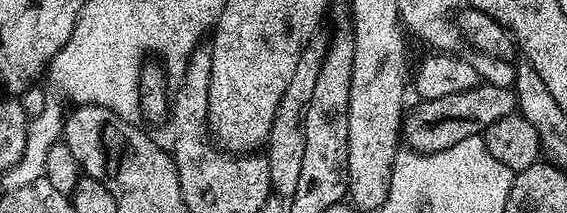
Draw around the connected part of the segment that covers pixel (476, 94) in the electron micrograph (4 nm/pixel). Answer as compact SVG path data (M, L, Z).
M483 83L470 91L458 91L442 99L420 101L417 109L407 114L402 122L402 141L413 153L437 153L470 139L483 135L498 119L506 119L517 112L515 88L494 87Z

